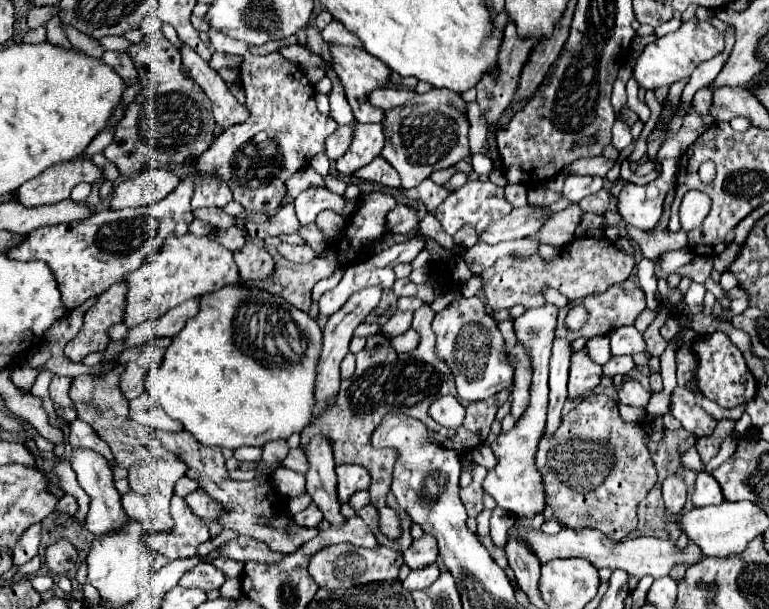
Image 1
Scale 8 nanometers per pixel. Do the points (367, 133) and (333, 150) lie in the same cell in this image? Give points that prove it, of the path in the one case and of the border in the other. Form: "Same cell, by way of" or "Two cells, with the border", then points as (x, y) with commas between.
Two cells, with the border (336, 161), (341, 156), (344, 156), (345, 152), (349, 149), (350, 143), (354, 138), (356, 123)

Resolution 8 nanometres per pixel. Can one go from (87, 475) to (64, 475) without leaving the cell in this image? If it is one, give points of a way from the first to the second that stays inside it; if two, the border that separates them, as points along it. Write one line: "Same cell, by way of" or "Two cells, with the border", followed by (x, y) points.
Two cells, with the border (70, 460), (73, 470), (77, 475), (79, 486), (85, 490), (90, 498), (85, 527)

